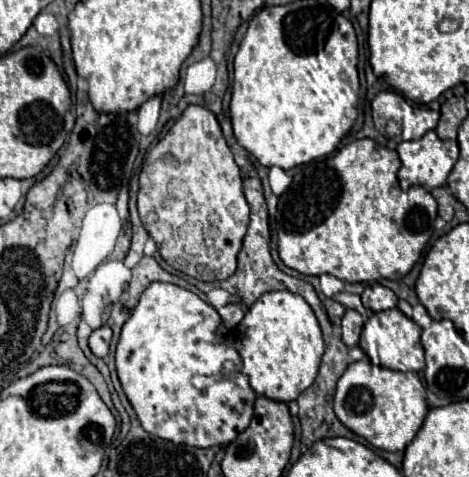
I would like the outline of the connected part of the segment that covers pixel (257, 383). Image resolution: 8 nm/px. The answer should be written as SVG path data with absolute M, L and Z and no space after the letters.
M269 291L249 307L245 317L237 325L235 349L243 359L243 373L249 377L253 391L257 395L289 403L313 385L323 356L323 335L313 309L301 295L295 295L291 291Z

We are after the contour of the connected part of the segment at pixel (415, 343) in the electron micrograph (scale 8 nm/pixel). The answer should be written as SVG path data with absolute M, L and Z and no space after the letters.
M389 309L389 311L373 313L365 321L359 347L367 353L374 365L395 369L395 371L421 371L425 367L425 357L423 357L423 347L419 343L421 341L419 337L421 337L419 325L415 325L399 309Z

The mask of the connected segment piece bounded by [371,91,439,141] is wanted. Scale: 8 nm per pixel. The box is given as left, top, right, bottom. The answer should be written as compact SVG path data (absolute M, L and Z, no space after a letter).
M381 91L373 101L373 121L379 133L385 135L385 125L389 119L401 125L401 139L421 139L427 131L435 129L439 121L439 111L433 109L419 109L417 105L409 105L399 93L395 91Z

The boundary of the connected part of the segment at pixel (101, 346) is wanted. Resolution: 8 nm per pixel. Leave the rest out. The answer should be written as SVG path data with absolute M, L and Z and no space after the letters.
M107 325L95 329L89 337L89 349L95 357L105 359L109 353L109 341L111 341L111 329Z

